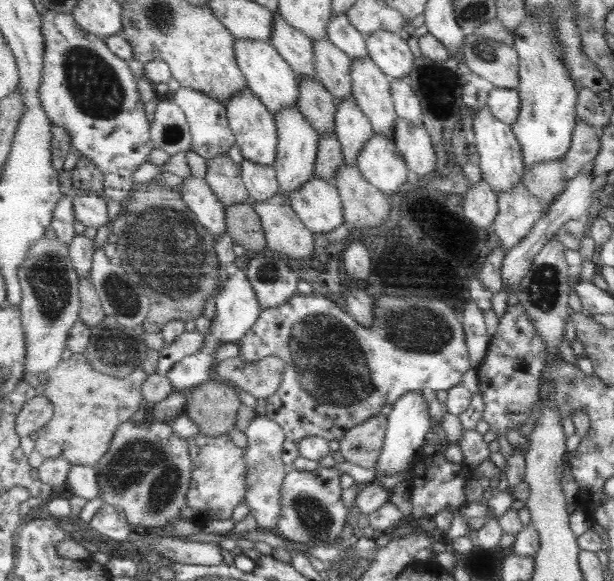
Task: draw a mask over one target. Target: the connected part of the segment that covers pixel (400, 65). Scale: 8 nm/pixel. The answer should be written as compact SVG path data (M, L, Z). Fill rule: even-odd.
M378 30L365 36L369 56L386 75L396 79L406 79L415 66L416 57L408 43L399 34L388 30Z

